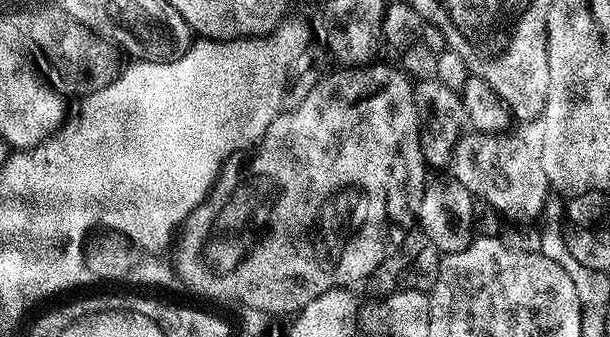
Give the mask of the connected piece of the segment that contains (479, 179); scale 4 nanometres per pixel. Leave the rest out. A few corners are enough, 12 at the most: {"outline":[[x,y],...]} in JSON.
{"outline":[[467,132],[449,174],[519,224],[544,213],[549,183],[532,147]]}

